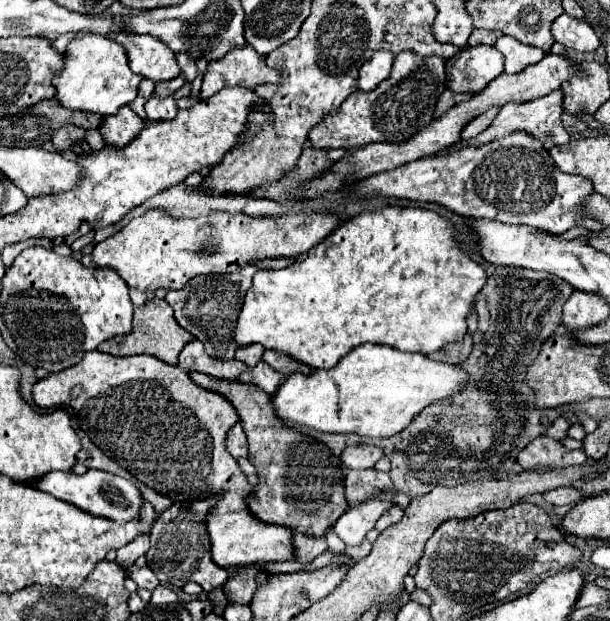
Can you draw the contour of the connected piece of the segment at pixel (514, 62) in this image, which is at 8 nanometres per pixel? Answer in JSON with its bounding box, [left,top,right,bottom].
[495,35,545,73]

